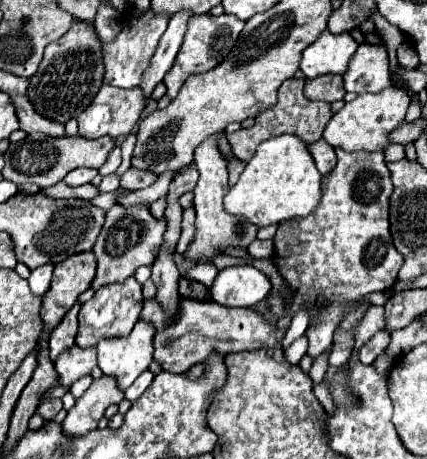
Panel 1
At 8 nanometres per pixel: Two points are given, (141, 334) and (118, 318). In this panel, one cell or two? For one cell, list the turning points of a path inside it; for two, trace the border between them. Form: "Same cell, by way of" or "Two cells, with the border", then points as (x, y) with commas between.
Two cells, with the border (97, 346), (97, 344), (106, 337), (128, 336), (132, 332), (134, 325), (141, 318)

